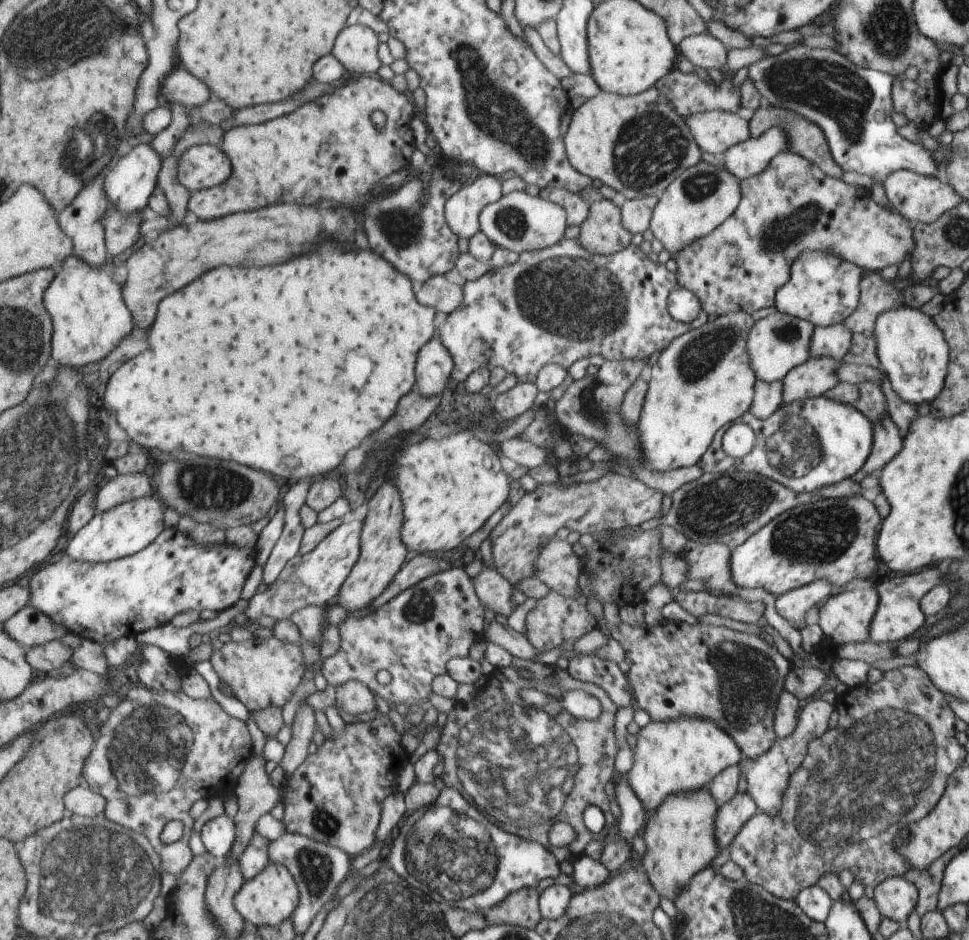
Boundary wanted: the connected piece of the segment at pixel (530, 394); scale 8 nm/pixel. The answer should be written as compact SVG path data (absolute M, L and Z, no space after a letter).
M533 382L518 383L493 400L494 410L508 421L522 416L528 408L532 408L538 392Z

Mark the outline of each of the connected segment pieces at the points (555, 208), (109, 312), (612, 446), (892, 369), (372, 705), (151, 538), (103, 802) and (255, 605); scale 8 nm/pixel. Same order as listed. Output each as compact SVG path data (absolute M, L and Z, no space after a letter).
M526 190L510 192L502 195L494 203L487 204L479 214L479 228L488 240L496 247L510 249L518 253L537 251L557 245L564 238L569 226L568 212L560 204L542 196L532 196Z
M72 254L65 262L64 268L57 273L53 285L46 291L46 306L53 315L56 330L53 338L53 356L61 365L84 368L94 362L102 362L116 348L120 348L120 344L126 340L126 336L130 336L134 332L134 316L132 316L130 308L126 306L124 286L120 286L114 280L115 267L115 263L111 259L106 266L94 268L94 266L90 266L90 262L86 262L78 254Z
M627 359L622 361L606 361L595 376L586 375L581 380L567 382L558 391L555 407L555 418L559 427L570 436L582 434L586 439L603 444L614 454L628 460L643 464L639 452L639 435L634 425L628 425L620 416L621 403L626 392L640 377L647 361L642 359Z
M903 304L901 308L883 313L878 318L876 338L878 358L896 395L916 406L932 405L944 389L948 367L948 344L934 319L918 308Z
M353 681L337 688L337 708L354 715L377 708L372 692L360 682Z
M148 496L137 499L106 513L98 513L96 518L81 530L70 542L67 554L80 562L108 563L121 560L142 552L154 545L166 531L164 504Z
M84 783L69 792L66 804L68 812L95 820L97 817L105 816L109 802L102 794Z
M347 519L343 526L332 532L316 550L295 557L282 572L279 580L268 590L250 601L246 616L249 621L260 621L263 617L273 617L278 621L292 618L298 610L307 607L324 607L336 603L342 588L354 571L354 564L360 554L360 520Z

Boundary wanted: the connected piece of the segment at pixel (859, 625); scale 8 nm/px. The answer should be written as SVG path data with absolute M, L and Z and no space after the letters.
M849 585L844 590L831 595L819 606L818 623L830 645L865 642L869 638L869 626L878 610L880 596L875 585Z

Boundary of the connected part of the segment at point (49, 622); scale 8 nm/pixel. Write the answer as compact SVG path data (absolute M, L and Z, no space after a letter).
M32 602L6 623L6 630L28 651L35 646L62 639L67 633L56 619L44 614Z

